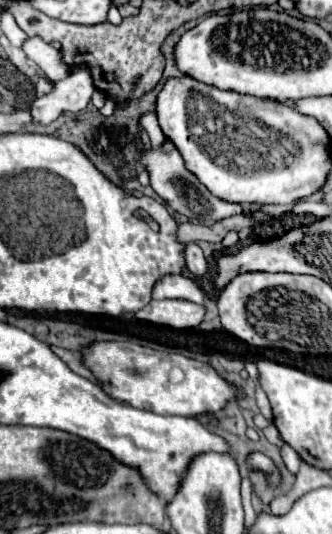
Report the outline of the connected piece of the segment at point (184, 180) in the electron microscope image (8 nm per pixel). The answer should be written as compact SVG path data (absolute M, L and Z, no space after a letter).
M167 142L161 150L151 150L147 154L143 154L141 158L143 166L149 170L149 178L151 178L151 186L153 190L179 214L185 214L191 220L199 220L201 224L211 224L211 222L219 222L223 218L241 214L243 206L235 204L235 202L227 202L221 200L217 196L213 196L201 182L197 182L197 178L185 168L181 154L177 152L177 148Z

